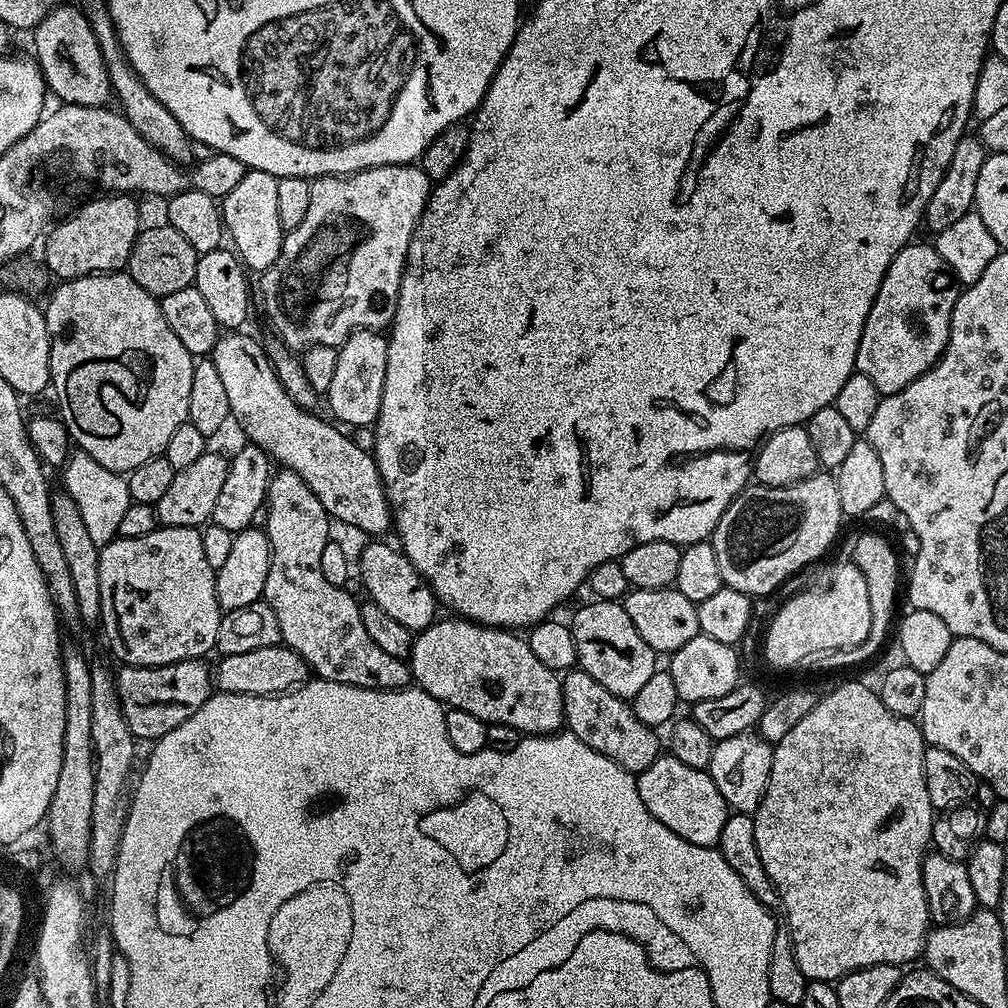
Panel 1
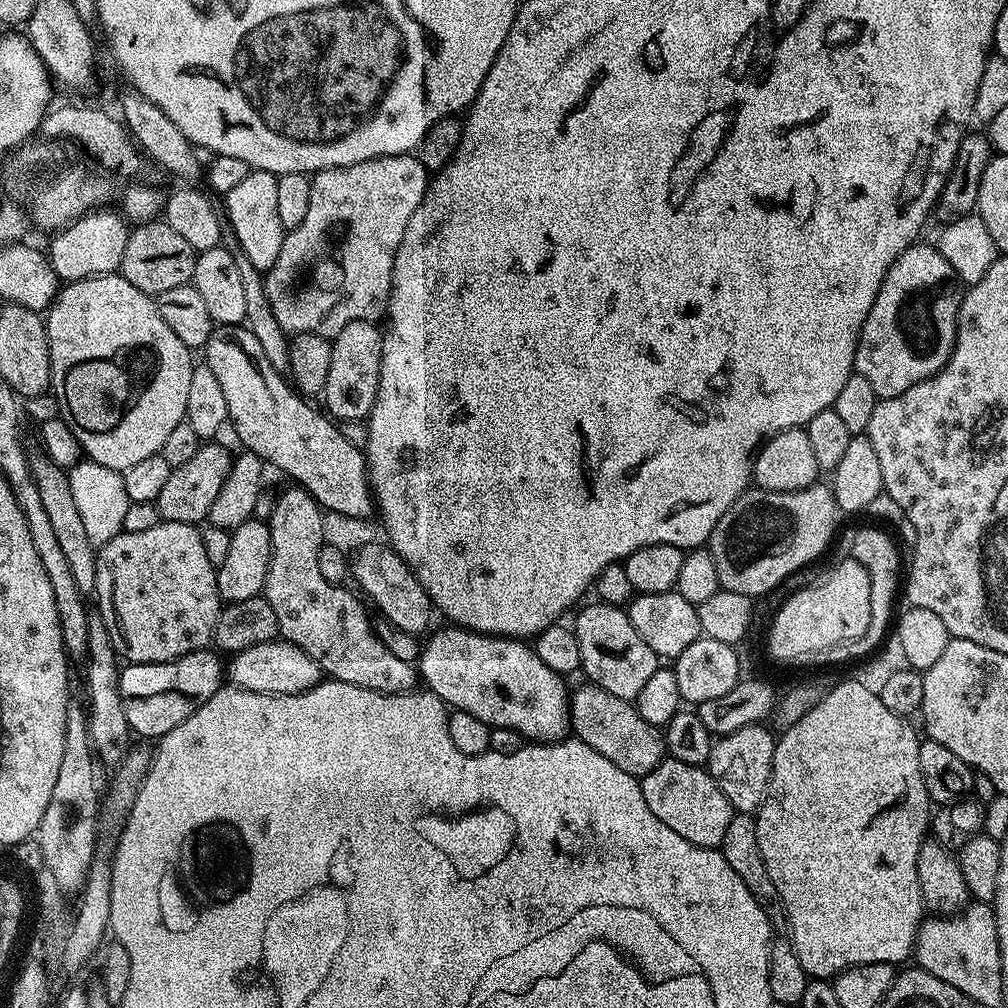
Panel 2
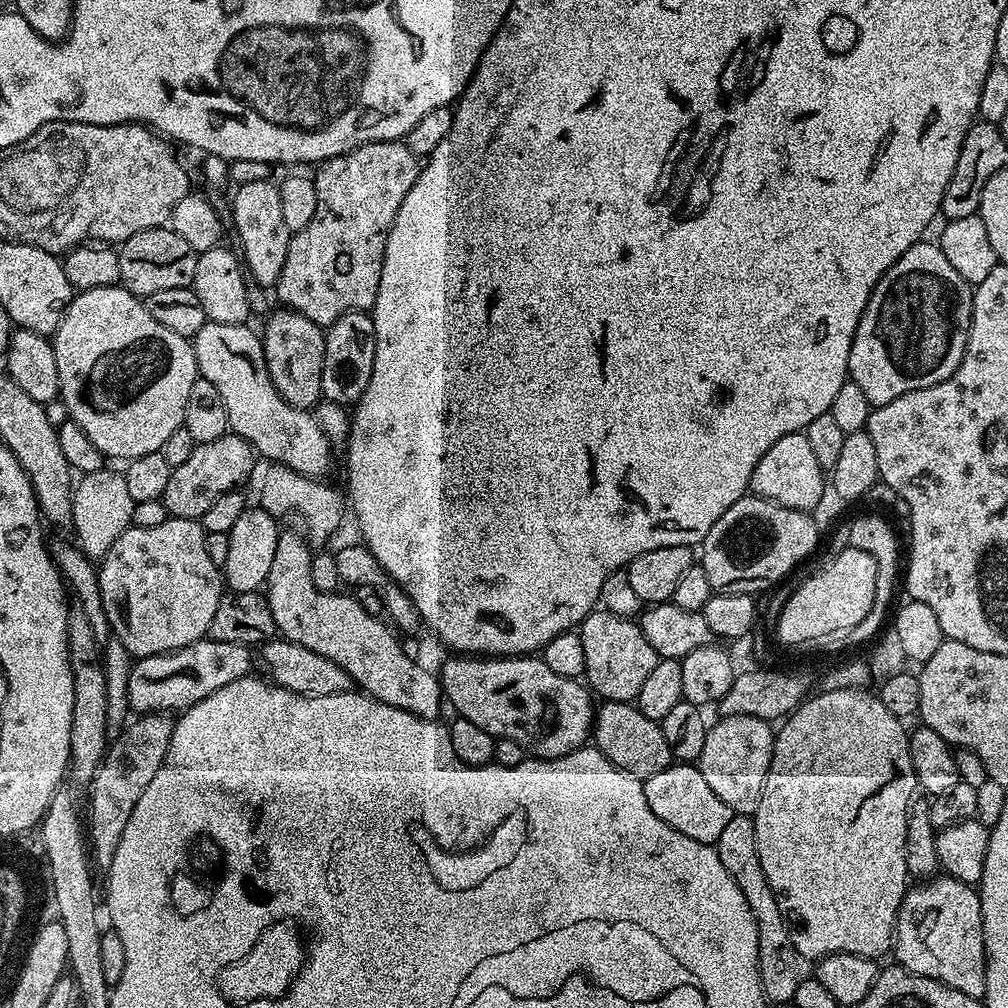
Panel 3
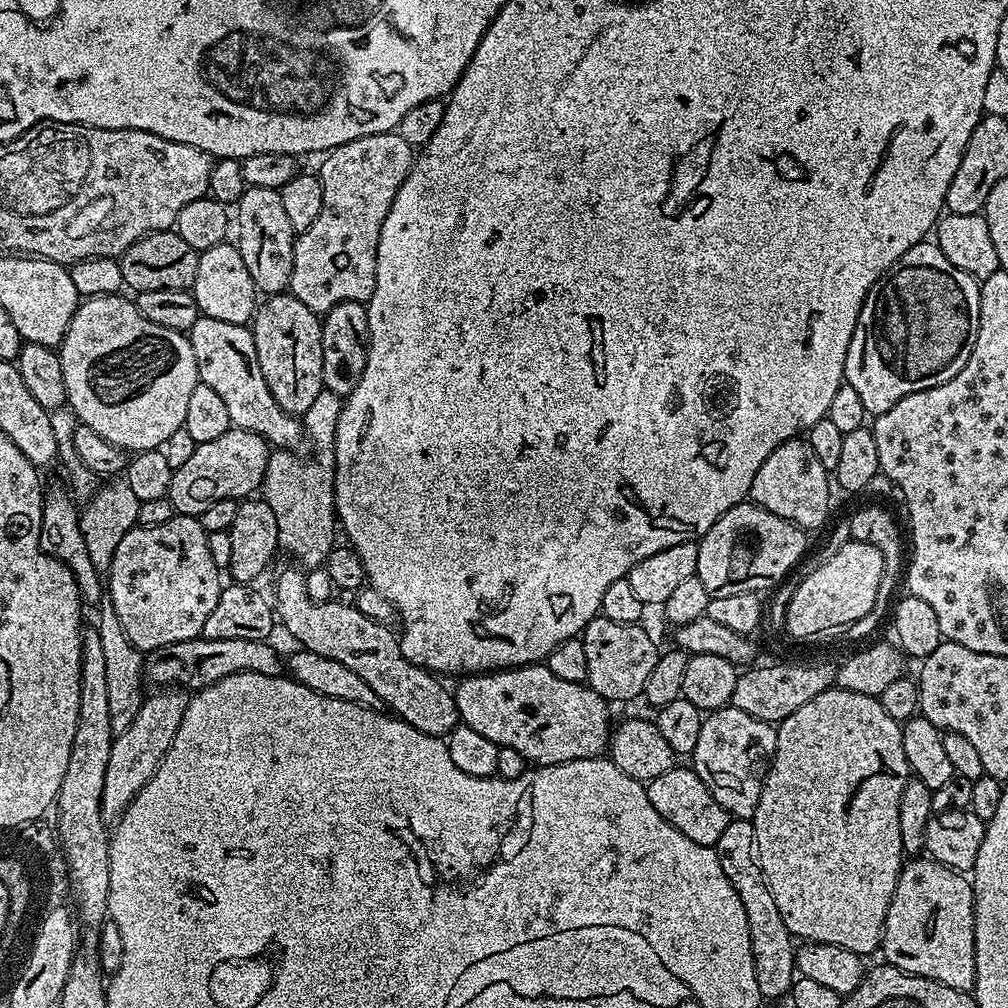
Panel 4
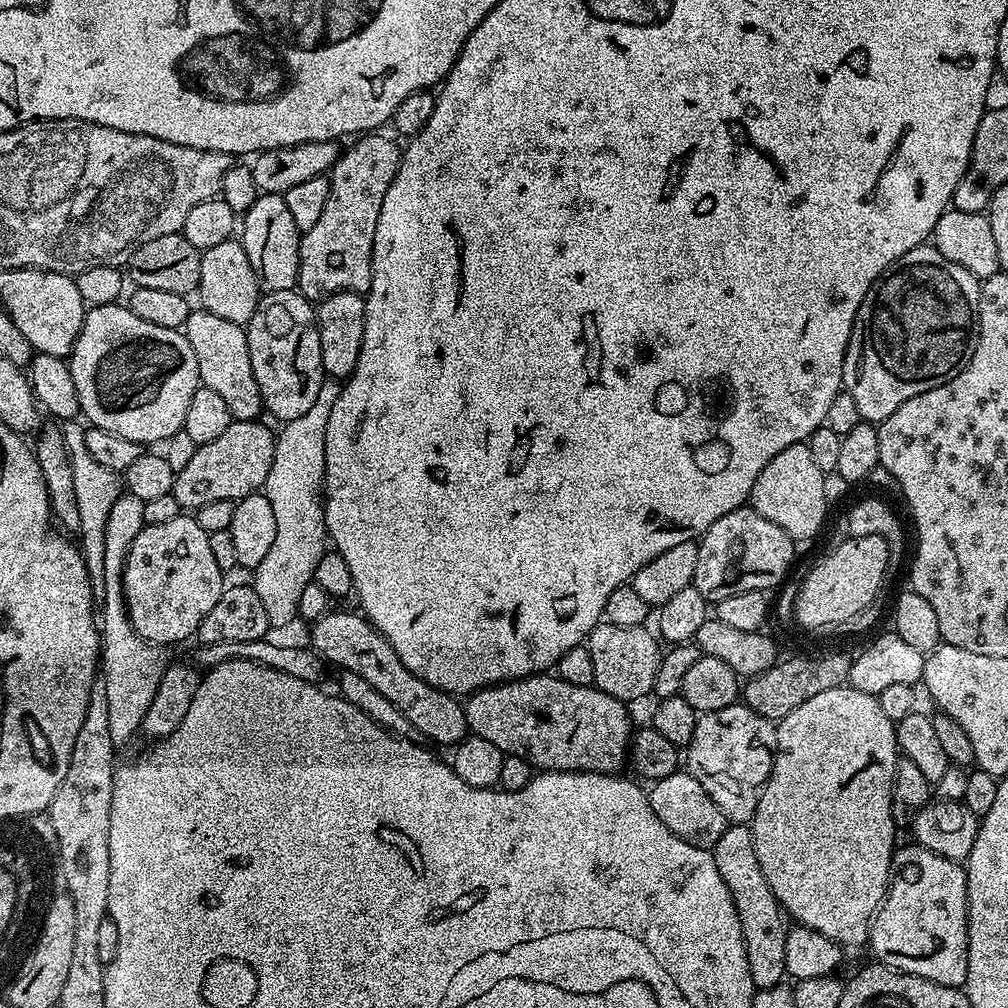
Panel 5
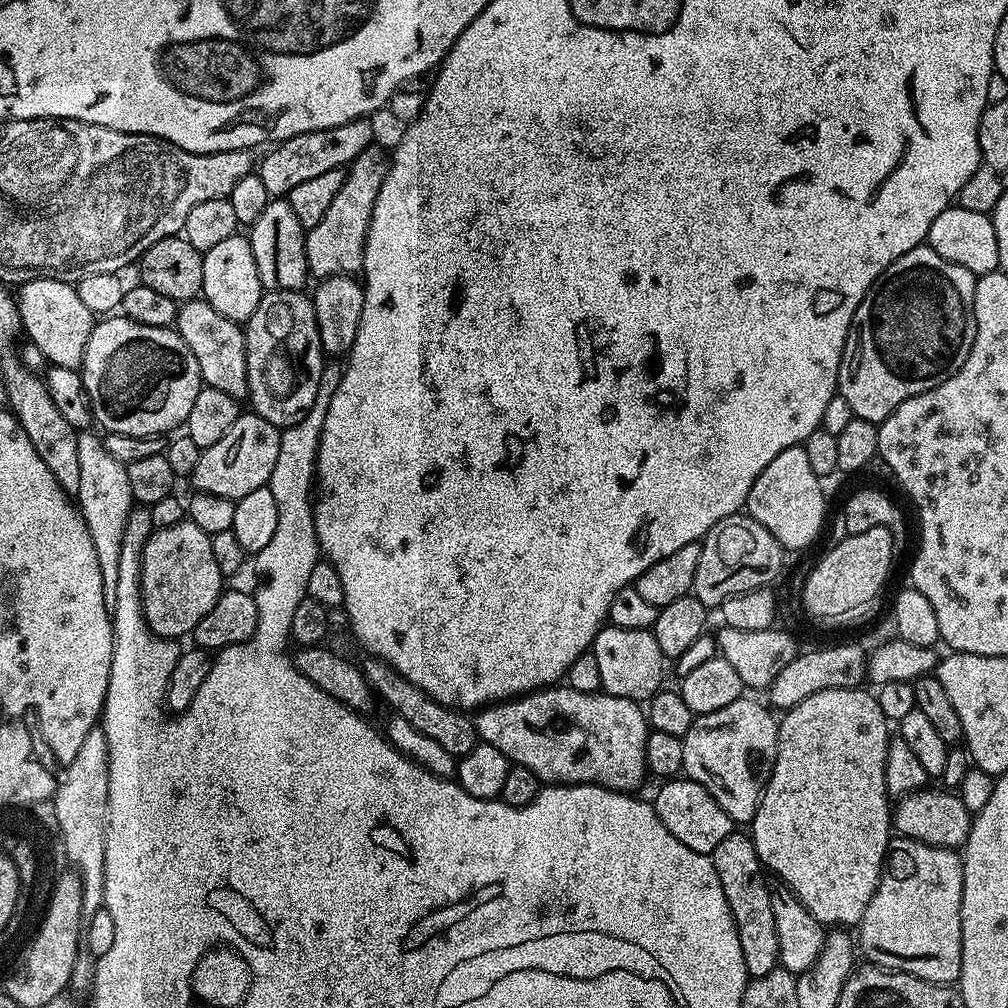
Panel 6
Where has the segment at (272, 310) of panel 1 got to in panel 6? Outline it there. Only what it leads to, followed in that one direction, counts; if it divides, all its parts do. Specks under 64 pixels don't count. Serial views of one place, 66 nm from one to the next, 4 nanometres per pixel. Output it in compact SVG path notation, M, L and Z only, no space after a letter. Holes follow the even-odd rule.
M369 146L362 150L352 163L347 165L342 190L334 194L334 202L326 209L326 214L318 226L307 229L304 237L306 262L313 277L351 276L359 273L364 266L364 243L374 214L374 202L378 200L378 190L388 173L390 156L387 151Z

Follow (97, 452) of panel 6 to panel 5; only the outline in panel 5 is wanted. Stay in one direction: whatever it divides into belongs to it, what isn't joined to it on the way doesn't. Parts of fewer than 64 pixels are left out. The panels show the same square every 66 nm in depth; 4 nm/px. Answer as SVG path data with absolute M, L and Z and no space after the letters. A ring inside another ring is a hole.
M74 419L63 421L60 433L66 442L70 470L74 474L74 498L78 501L78 522L80 523L78 547L84 554L88 577L92 579L93 585L100 586L104 582L102 554L104 553L106 518L110 518L110 510L122 494L122 476L121 473L114 470L106 470L106 466L98 463L90 454L90 450L86 450L84 430L85 425L79 419Z

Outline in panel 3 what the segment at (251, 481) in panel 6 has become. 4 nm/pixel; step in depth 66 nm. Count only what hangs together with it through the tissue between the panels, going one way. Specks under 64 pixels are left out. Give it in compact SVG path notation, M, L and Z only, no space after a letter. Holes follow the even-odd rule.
M225 434L222 438L214 438L214 442L198 444L182 466L172 469L170 482L166 482L162 499L169 517L200 520L206 510L210 510L213 500L217 500L223 492L241 487L240 483L252 472L252 459L252 446L235 434Z

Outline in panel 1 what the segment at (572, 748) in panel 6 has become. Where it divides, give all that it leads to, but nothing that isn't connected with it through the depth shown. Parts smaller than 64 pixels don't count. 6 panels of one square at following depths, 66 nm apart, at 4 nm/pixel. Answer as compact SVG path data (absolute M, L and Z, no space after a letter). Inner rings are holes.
M451 618L437 619L430 627L415 633L410 657L410 676L422 689L423 695L440 701L448 708L466 710L485 724L514 726L521 734L538 736L551 734L564 724L564 686L561 677L542 666L530 650L527 639L512 630L489 628L475 620Z

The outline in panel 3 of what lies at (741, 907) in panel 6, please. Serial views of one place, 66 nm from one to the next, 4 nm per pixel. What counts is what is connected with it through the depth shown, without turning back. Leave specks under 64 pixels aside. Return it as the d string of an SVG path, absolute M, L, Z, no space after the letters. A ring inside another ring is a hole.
M733 814L714 847L730 878L738 882L738 890L742 890L758 922L758 970L765 1001L769 1005L791 1005L794 994L798 994L798 986L802 986L806 979L806 964L794 946L792 933L784 921L774 890L770 890L770 882L766 882L766 874L762 874L762 862L758 862L758 842L754 838L753 817Z

